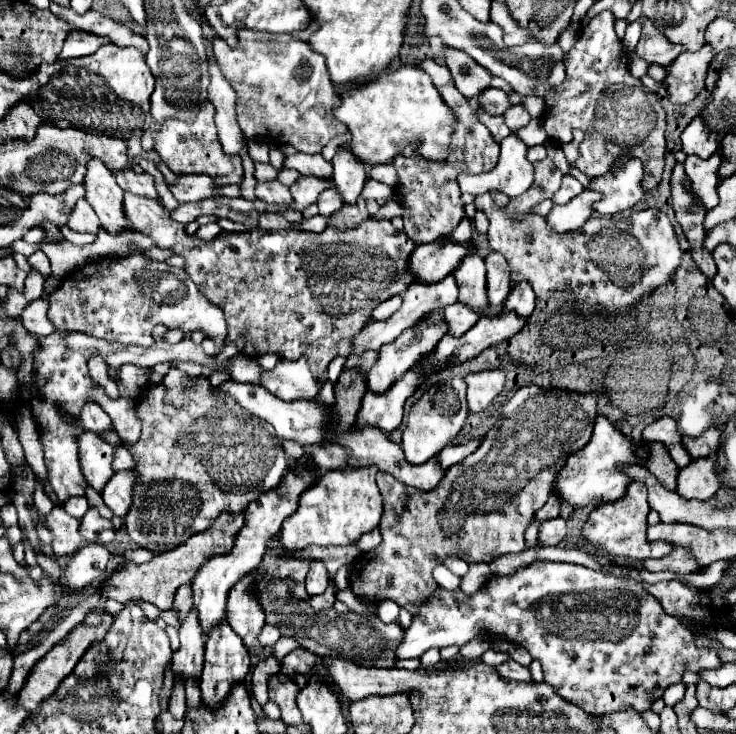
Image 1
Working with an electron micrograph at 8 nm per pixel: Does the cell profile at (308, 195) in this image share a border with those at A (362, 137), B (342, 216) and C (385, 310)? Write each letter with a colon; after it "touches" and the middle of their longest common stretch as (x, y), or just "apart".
A: apart
B: apart
C: apart

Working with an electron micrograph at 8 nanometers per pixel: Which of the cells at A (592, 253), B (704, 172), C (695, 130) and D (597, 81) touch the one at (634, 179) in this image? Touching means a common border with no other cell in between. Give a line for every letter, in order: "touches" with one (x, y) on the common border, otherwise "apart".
A: touches (602, 215)
B: apart
C: apart
D: touches (642, 171)

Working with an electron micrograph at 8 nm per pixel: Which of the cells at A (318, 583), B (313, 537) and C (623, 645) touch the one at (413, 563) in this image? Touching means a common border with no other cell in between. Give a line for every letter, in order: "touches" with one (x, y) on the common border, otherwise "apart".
A: apart
B: touches (382, 499)
C: touches (425, 599)

